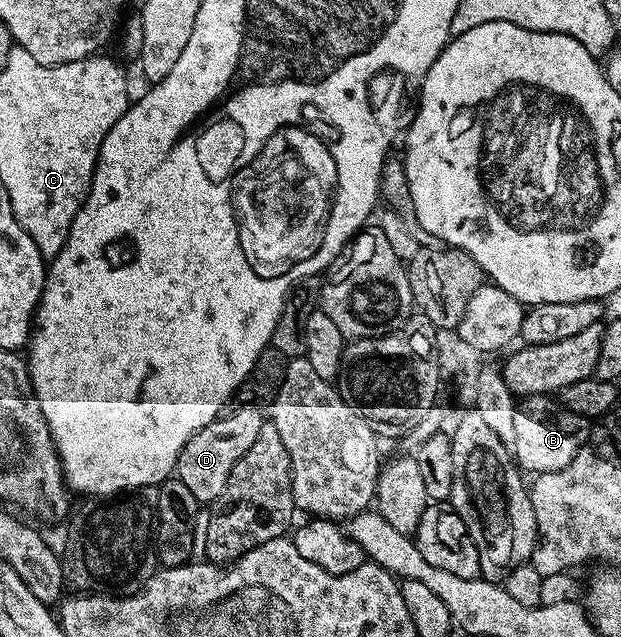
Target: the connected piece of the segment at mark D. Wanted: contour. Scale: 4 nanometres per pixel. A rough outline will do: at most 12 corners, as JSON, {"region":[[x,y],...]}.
{"region":[[242,407],[197,431],[177,482],[199,504],[224,493],[236,461],[264,426]]}

